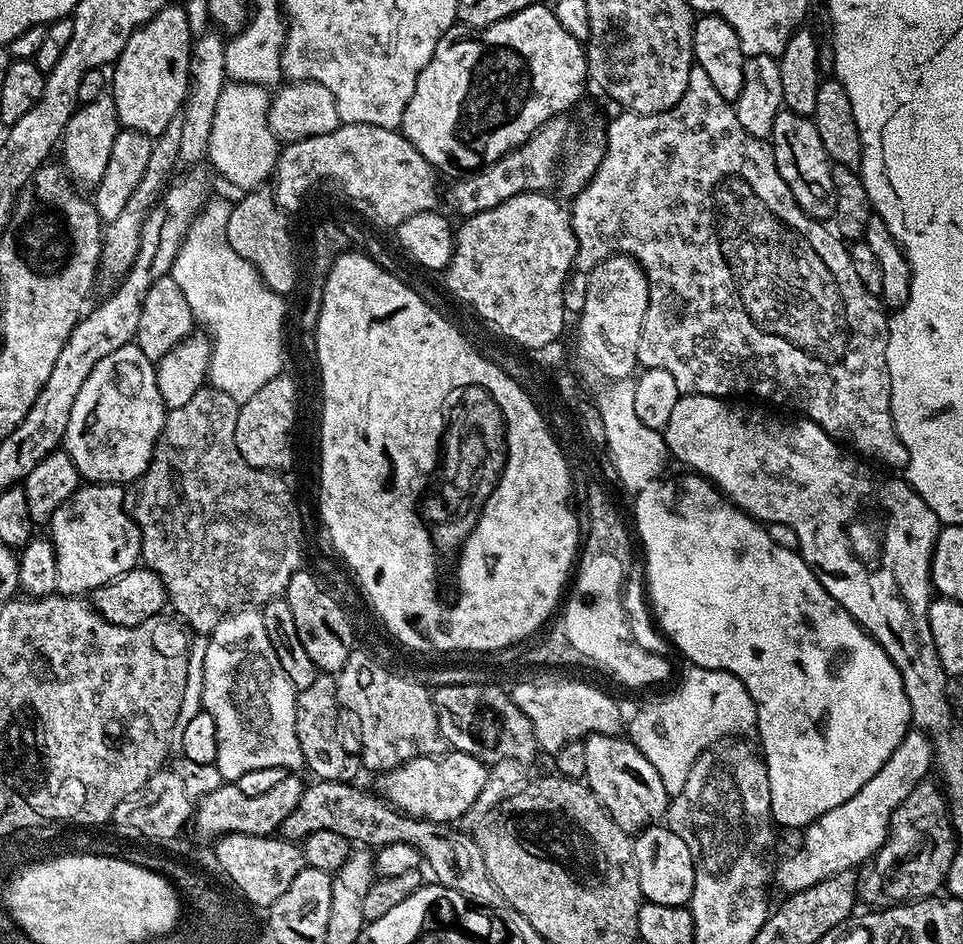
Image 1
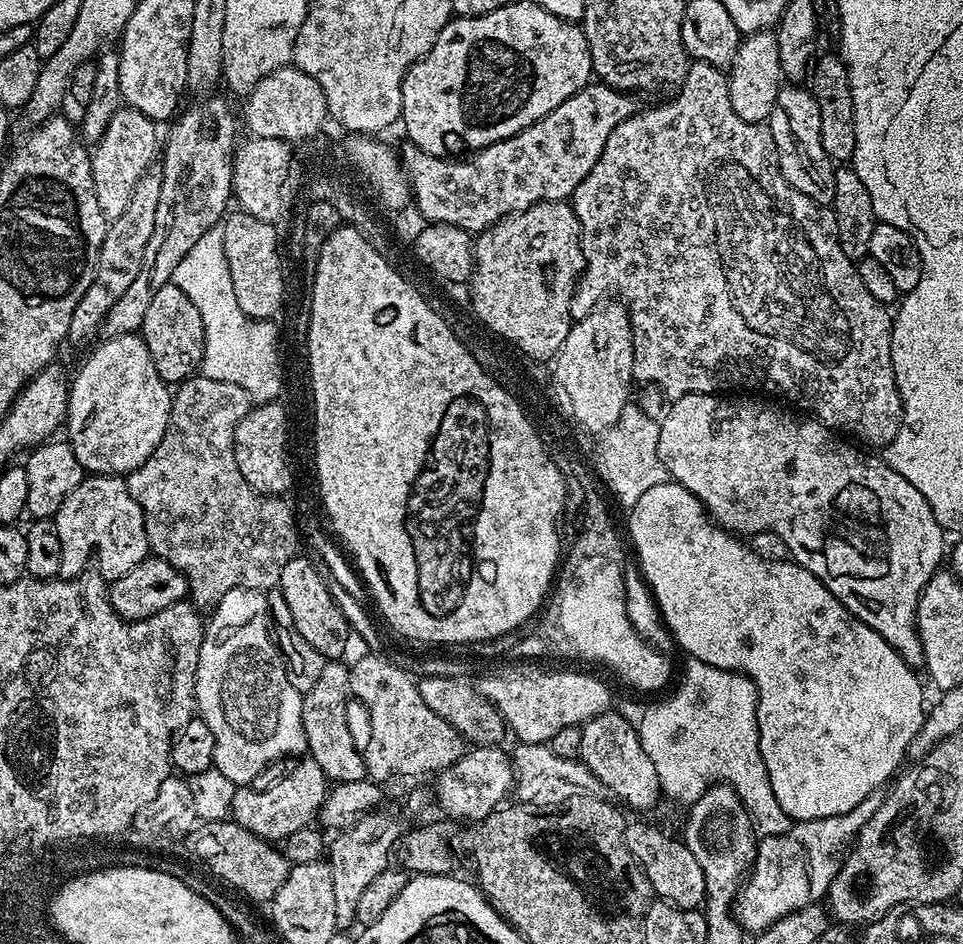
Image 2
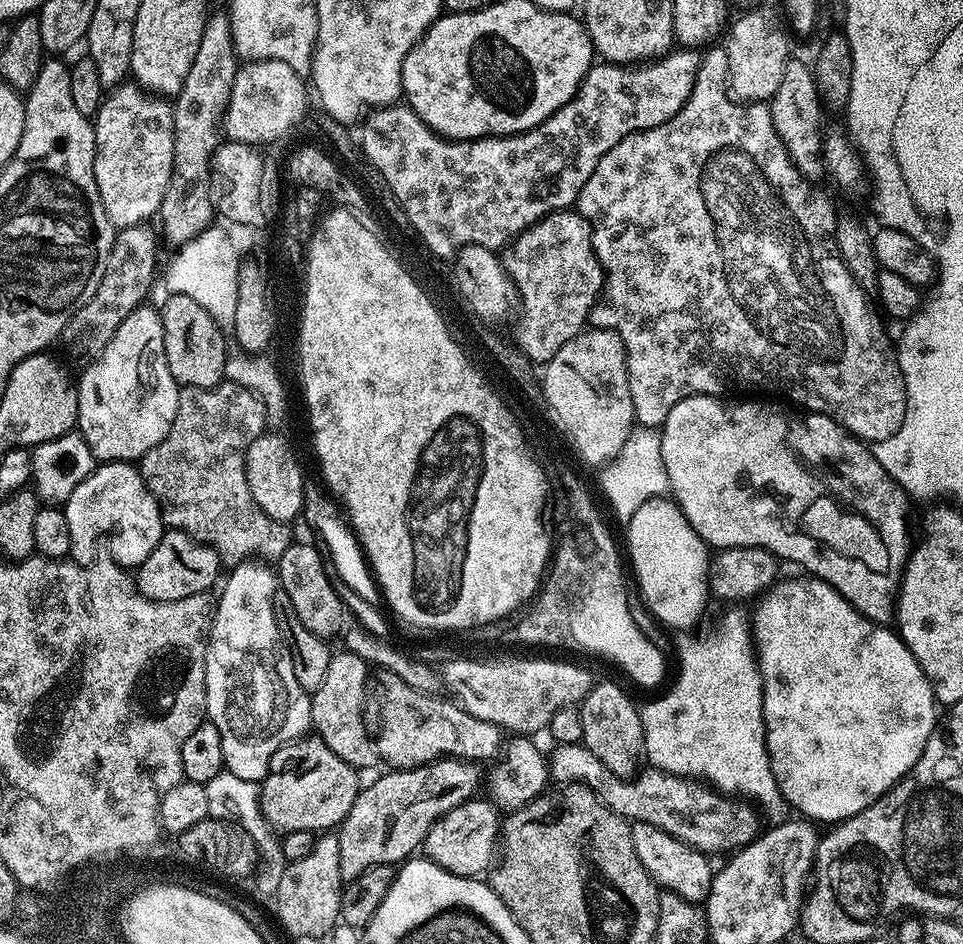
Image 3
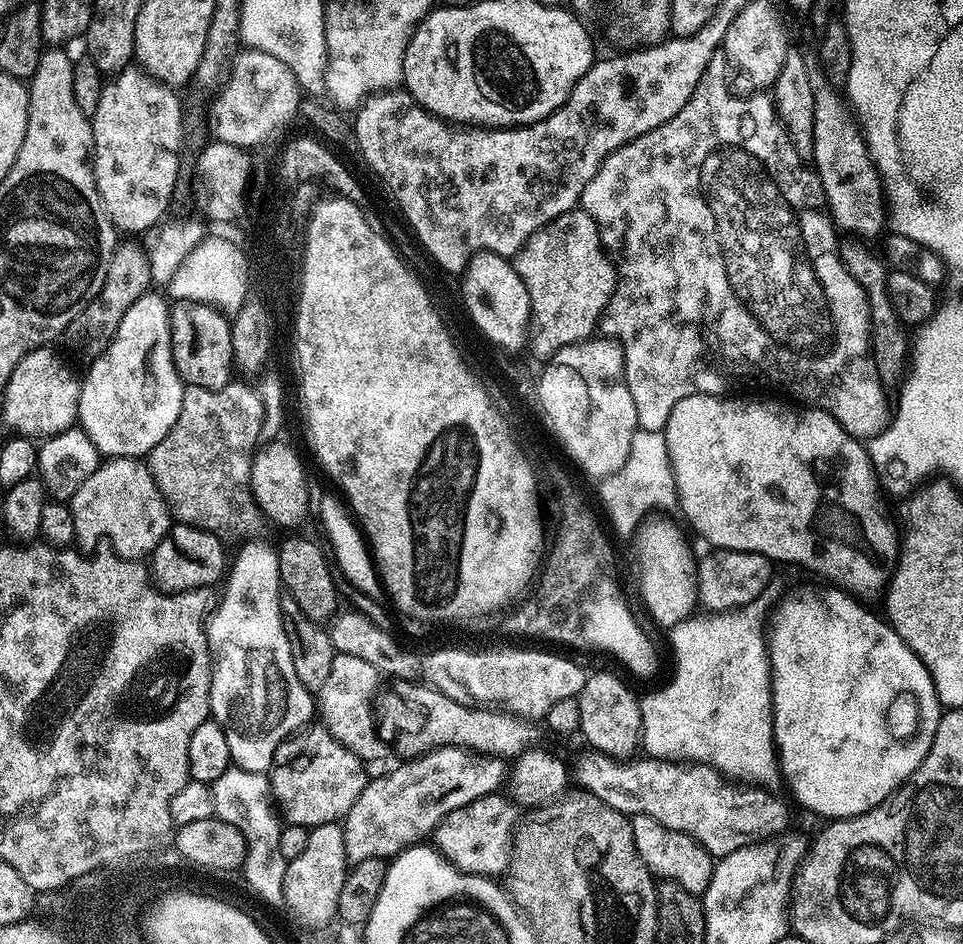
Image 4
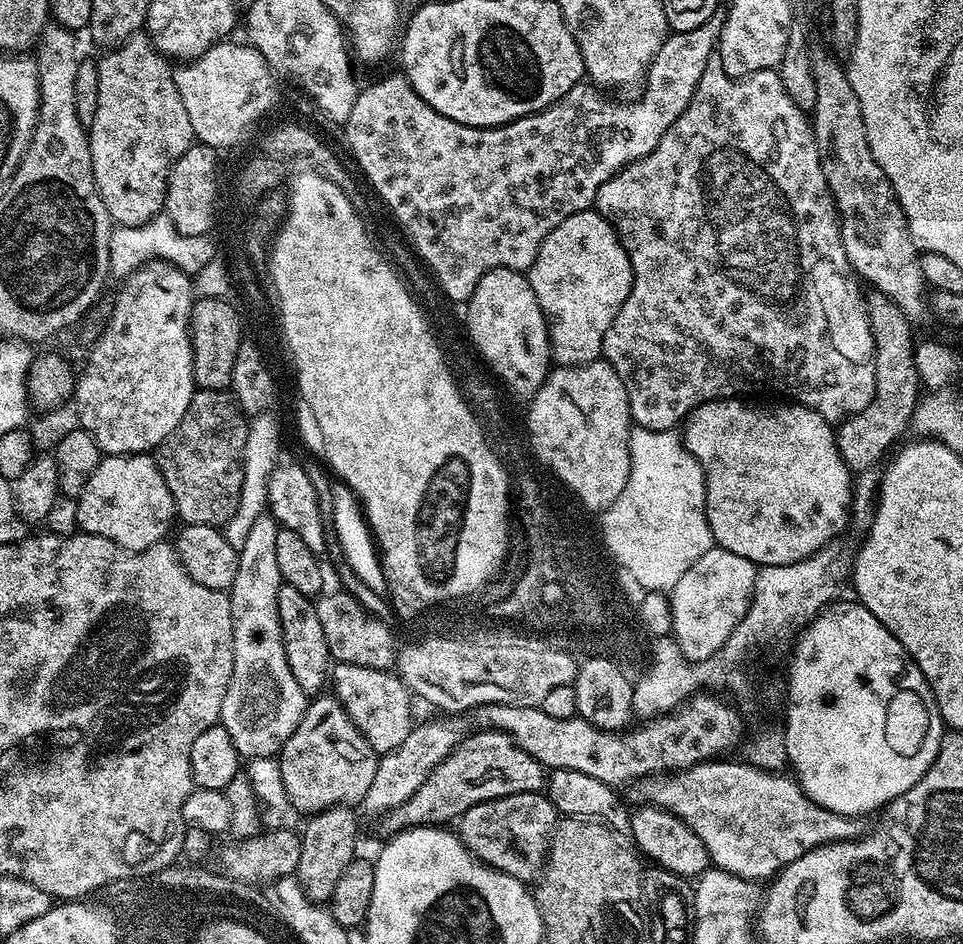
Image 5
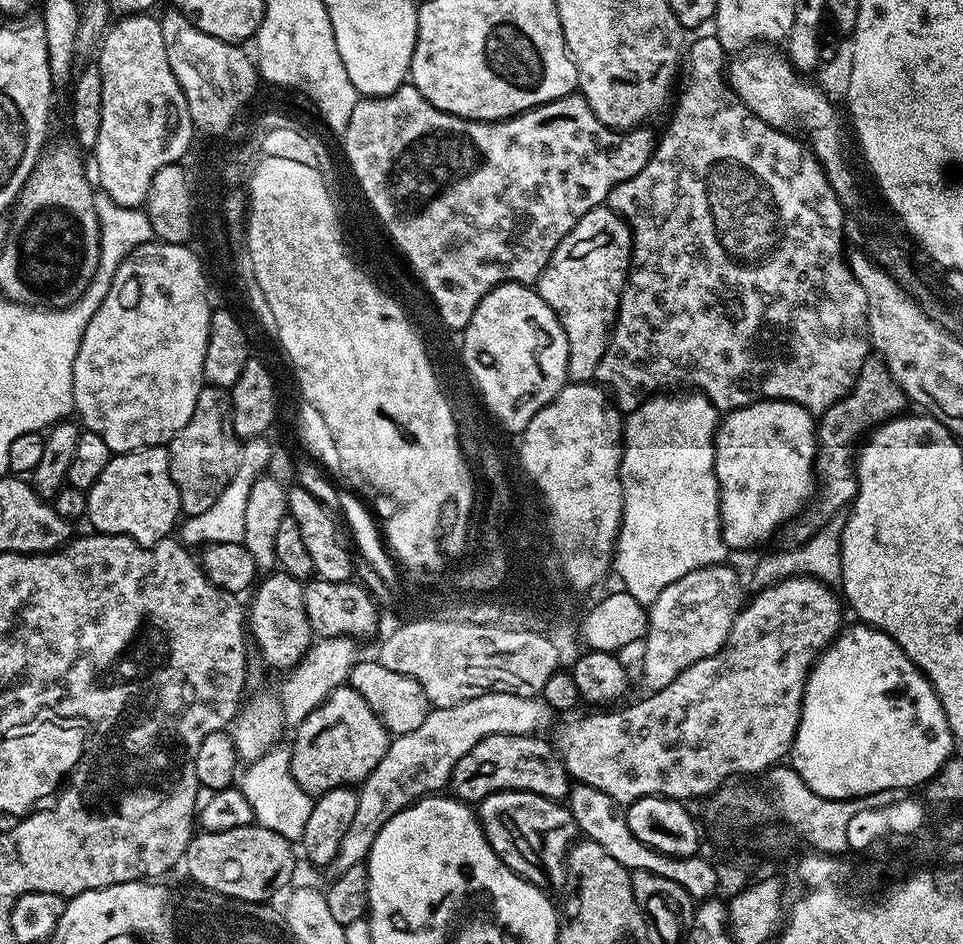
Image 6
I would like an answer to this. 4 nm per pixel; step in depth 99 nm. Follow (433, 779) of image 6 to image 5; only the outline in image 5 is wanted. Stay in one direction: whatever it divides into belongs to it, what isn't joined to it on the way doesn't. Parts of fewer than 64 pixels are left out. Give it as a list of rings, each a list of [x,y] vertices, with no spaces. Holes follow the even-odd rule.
[[[463,719],[428,720],[425,724],[417,723],[404,739],[402,746],[383,753],[376,761],[374,782],[370,782],[370,790],[366,790],[362,801],[362,809],[368,816],[379,818],[384,813],[402,806],[406,798],[410,798],[422,782],[436,769],[440,763],[452,755],[452,750],[460,745],[466,735]]]

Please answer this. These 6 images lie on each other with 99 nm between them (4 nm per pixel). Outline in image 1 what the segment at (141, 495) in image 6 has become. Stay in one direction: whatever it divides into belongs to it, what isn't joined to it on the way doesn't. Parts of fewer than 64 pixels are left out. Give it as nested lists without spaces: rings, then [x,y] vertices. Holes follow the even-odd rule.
[[[85,483],[52,515],[50,521],[50,539],[56,548],[58,558],[58,586],[56,592],[61,596],[83,597],[91,594],[95,588],[106,582],[116,580],[141,563],[140,531],[130,518],[124,506],[125,489],[119,484]]]

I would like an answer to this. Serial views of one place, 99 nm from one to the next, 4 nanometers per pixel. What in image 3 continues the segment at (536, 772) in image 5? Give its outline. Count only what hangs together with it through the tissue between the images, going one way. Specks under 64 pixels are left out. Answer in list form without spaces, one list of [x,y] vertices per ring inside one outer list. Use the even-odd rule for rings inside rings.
[[[445,758],[436,760],[432,764],[423,764],[417,768],[401,768],[385,771],[385,776],[377,778],[373,784],[365,783],[360,793],[354,798],[354,806],[350,806],[350,814],[338,825],[338,866],[340,867],[341,881],[347,882],[358,878],[370,866],[379,864],[399,865],[409,859],[412,852],[423,845],[426,834],[438,818],[442,818],[454,806],[464,800],[473,799],[476,788],[475,763],[466,760]]]

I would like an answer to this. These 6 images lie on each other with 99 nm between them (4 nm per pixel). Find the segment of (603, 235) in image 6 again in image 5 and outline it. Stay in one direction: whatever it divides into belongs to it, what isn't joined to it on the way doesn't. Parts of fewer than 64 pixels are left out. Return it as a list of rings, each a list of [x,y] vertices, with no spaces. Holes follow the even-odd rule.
[[[595,210],[570,214],[542,242],[532,267],[526,272],[530,286],[538,298],[548,323],[548,337],[552,339],[552,363],[562,368],[573,368],[601,359],[606,330],[622,310],[622,302],[632,289],[632,263],[621,246],[612,223]]]

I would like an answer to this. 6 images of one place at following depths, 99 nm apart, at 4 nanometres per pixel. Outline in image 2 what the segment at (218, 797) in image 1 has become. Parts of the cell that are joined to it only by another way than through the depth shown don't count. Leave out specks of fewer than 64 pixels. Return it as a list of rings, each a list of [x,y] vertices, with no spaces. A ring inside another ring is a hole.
[[[300,758],[293,764],[296,765],[281,780],[274,781],[269,788],[256,788],[260,786],[237,787],[236,794],[232,799],[231,819],[269,842],[282,842],[287,836],[294,834],[294,830],[309,827],[319,817],[322,802],[328,796],[330,781],[322,770],[322,766],[318,766],[318,762],[314,762],[311,758]]]

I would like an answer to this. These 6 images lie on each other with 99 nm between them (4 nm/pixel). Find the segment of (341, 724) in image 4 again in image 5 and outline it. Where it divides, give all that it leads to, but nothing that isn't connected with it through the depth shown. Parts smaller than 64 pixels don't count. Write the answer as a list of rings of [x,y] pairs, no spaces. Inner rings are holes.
[[[333,663],[330,668],[330,688],[341,706],[350,714],[354,726],[370,742],[377,754],[402,746],[414,727],[412,720],[413,693],[395,671],[367,669],[366,666]]]

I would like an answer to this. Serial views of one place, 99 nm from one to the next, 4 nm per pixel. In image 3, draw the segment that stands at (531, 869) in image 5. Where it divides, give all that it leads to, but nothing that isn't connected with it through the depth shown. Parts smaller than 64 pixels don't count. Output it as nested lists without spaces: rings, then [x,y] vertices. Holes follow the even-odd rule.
[[[487,798],[462,801],[458,806],[454,806],[454,810],[438,818],[434,826],[430,826],[422,845],[423,855],[455,876],[476,878],[487,873],[494,860],[498,833],[502,827],[501,817],[496,815],[498,815],[496,805]]]

